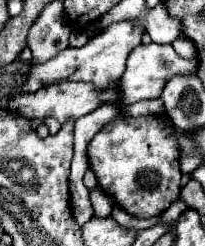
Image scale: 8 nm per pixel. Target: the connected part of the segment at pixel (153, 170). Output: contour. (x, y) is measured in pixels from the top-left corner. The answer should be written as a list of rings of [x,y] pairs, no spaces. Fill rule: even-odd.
[[[125,117],[111,119],[89,143],[89,165],[97,175],[99,187],[131,217],[149,219],[161,215],[181,191],[179,141],[167,117]]]

